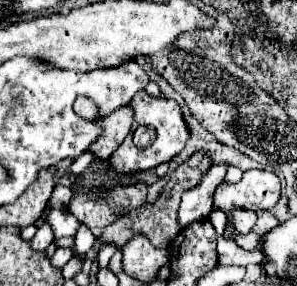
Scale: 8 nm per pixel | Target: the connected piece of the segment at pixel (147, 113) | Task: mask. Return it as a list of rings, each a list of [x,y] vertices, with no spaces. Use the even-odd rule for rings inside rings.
[[[144,90],[138,92],[130,104],[128,104],[132,110],[134,110],[134,122],[132,122],[132,128],[130,128],[130,134],[126,136],[126,140],[120,144],[120,148],[116,152],[112,152],[110,156],[110,164],[112,164],[112,170],[116,174],[122,174],[122,176],[130,176],[134,172],[140,172],[140,170],[152,170],[164,162],[170,162],[174,156],[178,156],[186,144],[186,140],[190,138],[190,132],[182,120],[182,114],[180,114],[180,106],[174,102],[174,100],[166,100],[166,98],[150,98]],[[138,126],[150,126],[156,130],[156,140],[152,146],[148,148],[136,148],[134,142],[132,142],[132,134]]]

